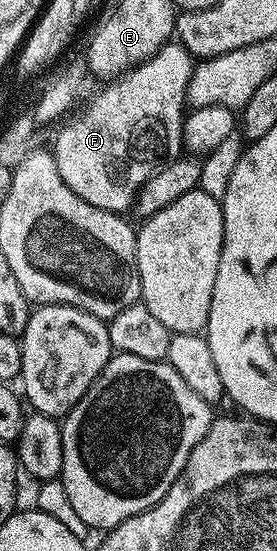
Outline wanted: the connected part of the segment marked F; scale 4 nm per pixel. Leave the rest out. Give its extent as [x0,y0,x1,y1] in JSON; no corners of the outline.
[50,43,194,214]

